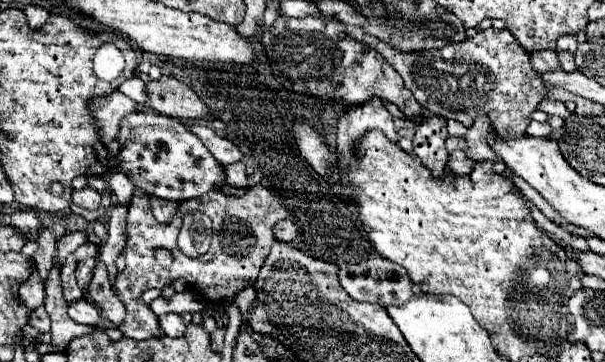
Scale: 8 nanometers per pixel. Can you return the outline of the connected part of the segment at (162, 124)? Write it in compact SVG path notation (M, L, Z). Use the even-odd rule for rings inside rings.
M133 112L131 116L127 116L127 120L123 120L123 128L119 130L119 160L121 160L121 168L129 172L131 182L137 188L143 188L149 194L155 194L157 198L163 200L175 200L175 202L185 202L191 198L201 198L207 192L213 190L221 190L225 186L225 168L211 156L211 152L207 152L205 144L177 118L171 116L163 116L163 114L155 114L155 112Z

